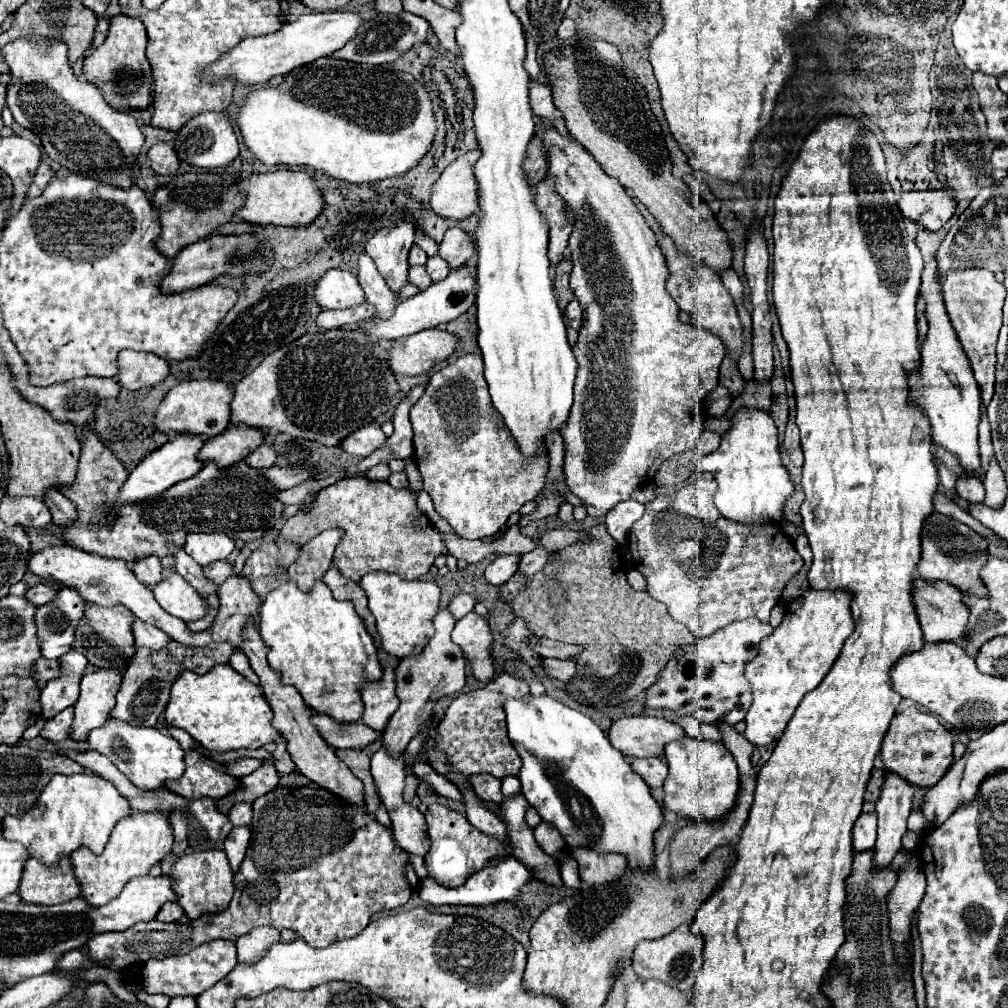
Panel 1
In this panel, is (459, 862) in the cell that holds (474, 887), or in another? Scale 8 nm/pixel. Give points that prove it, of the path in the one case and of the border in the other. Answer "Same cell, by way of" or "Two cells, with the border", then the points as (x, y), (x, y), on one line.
Two cells, with the border (429, 877), (443, 886), (458, 888), (467, 881), (471, 874), (490, 865)

